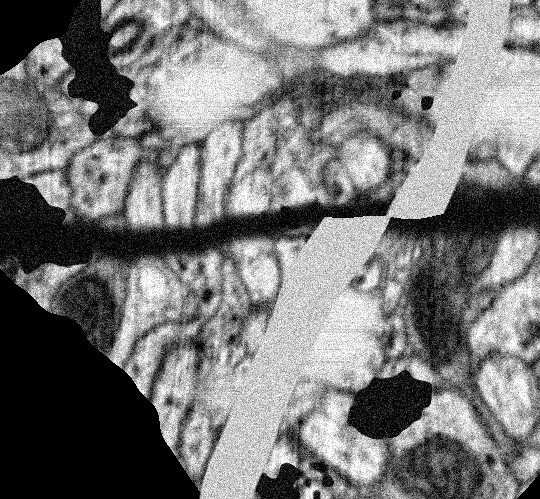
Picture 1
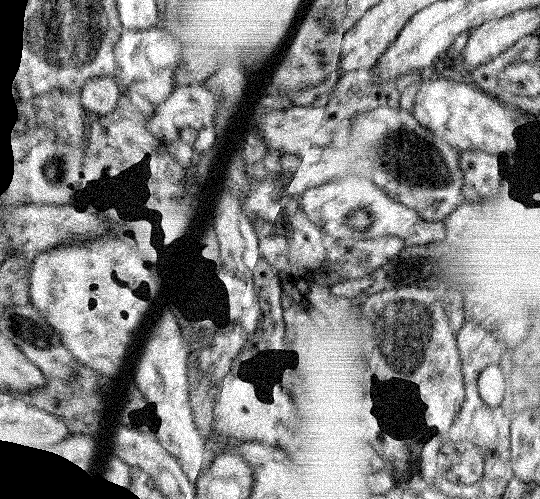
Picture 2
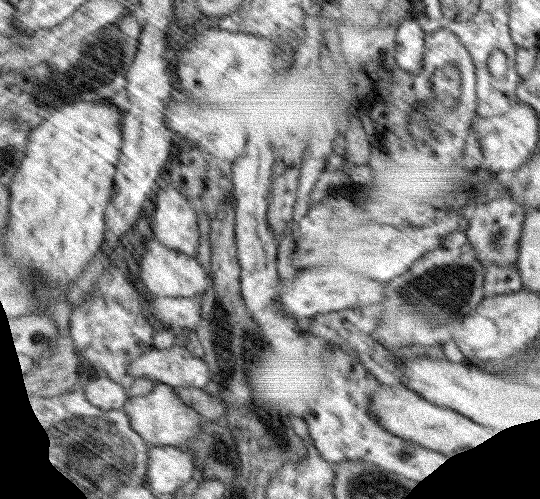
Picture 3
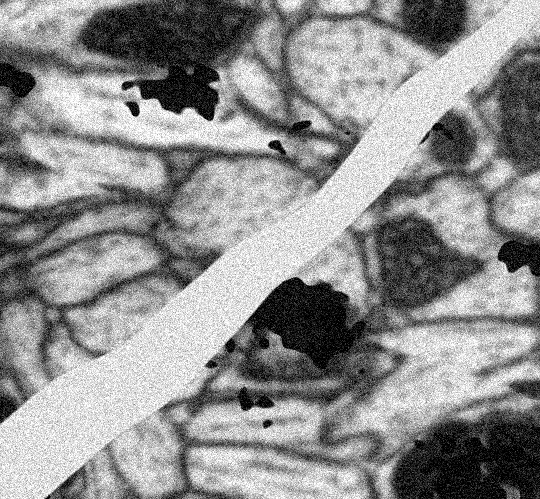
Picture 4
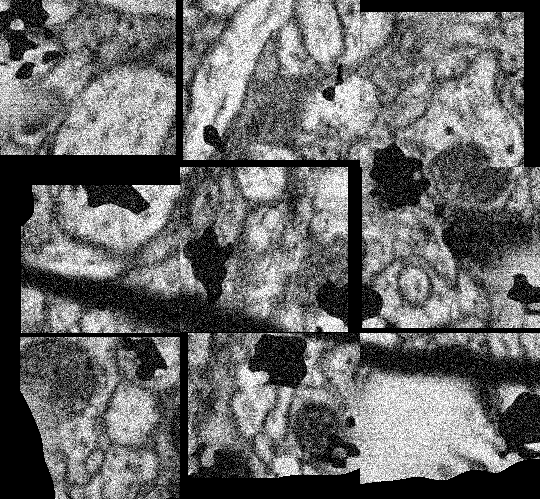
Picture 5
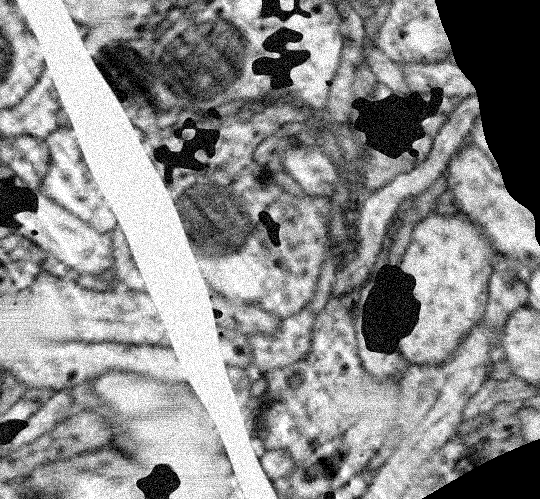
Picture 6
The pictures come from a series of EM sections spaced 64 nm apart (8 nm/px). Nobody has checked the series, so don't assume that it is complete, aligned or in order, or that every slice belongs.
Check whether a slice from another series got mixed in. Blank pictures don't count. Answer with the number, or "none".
4

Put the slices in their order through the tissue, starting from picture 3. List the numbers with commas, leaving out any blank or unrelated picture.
3, 2, 5, 1, 6

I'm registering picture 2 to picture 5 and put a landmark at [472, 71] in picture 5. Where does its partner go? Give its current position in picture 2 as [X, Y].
[392, 467]

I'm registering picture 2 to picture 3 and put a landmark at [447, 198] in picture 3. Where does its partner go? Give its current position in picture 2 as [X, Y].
[418, 257]

